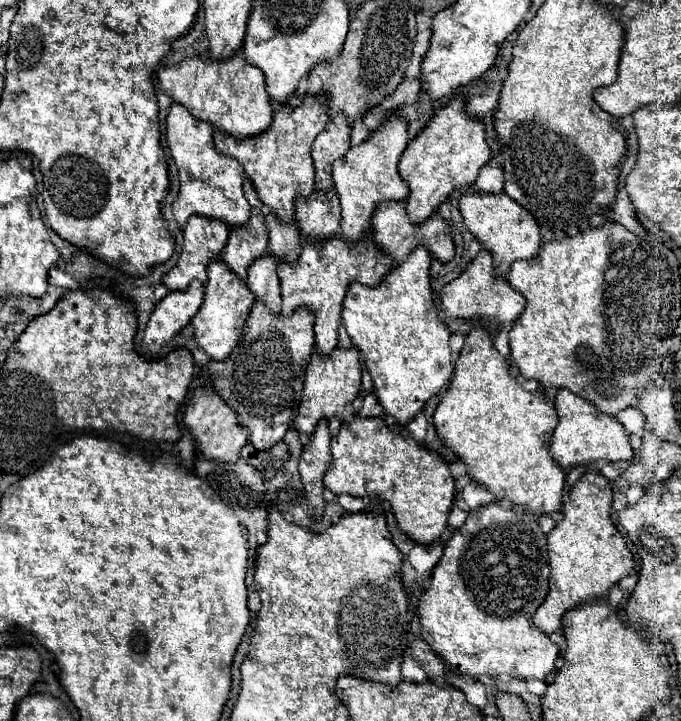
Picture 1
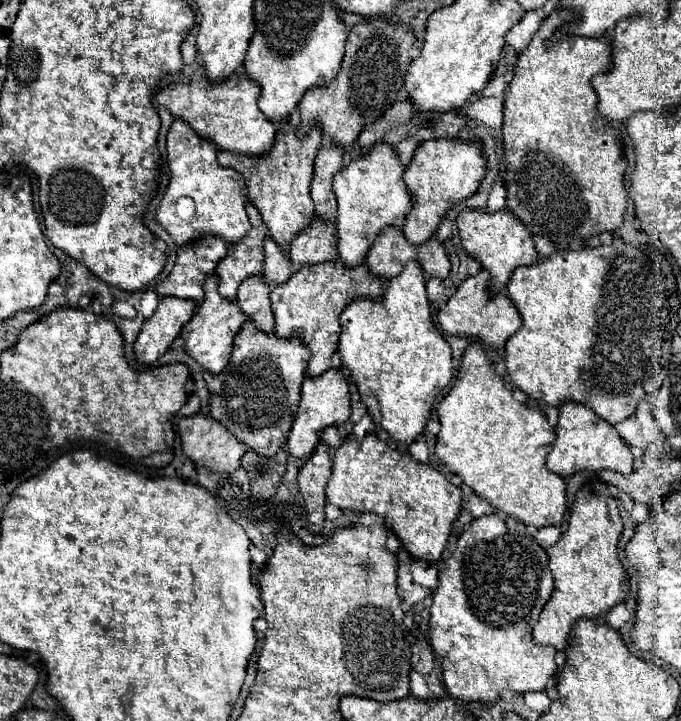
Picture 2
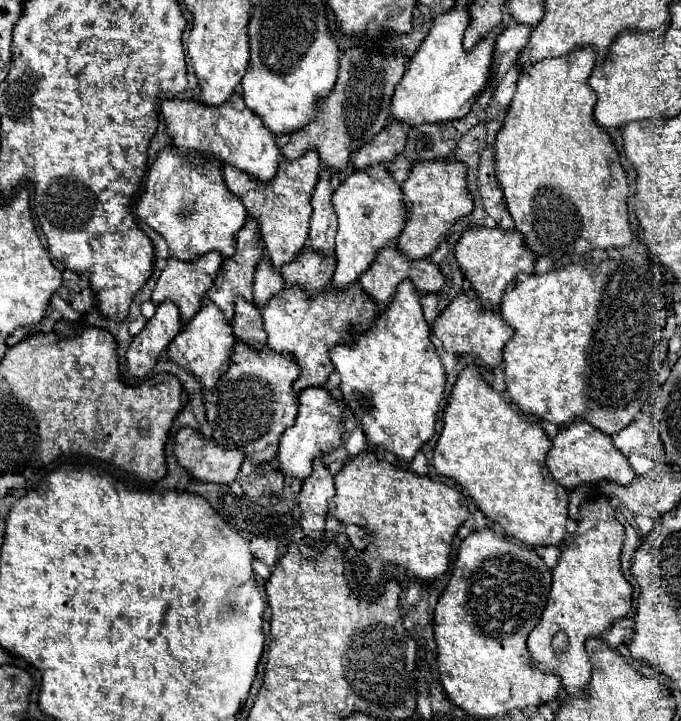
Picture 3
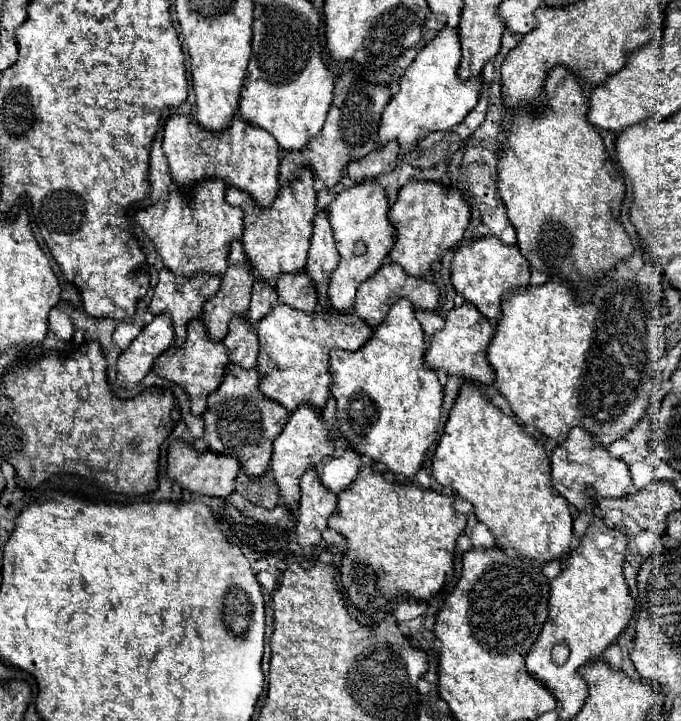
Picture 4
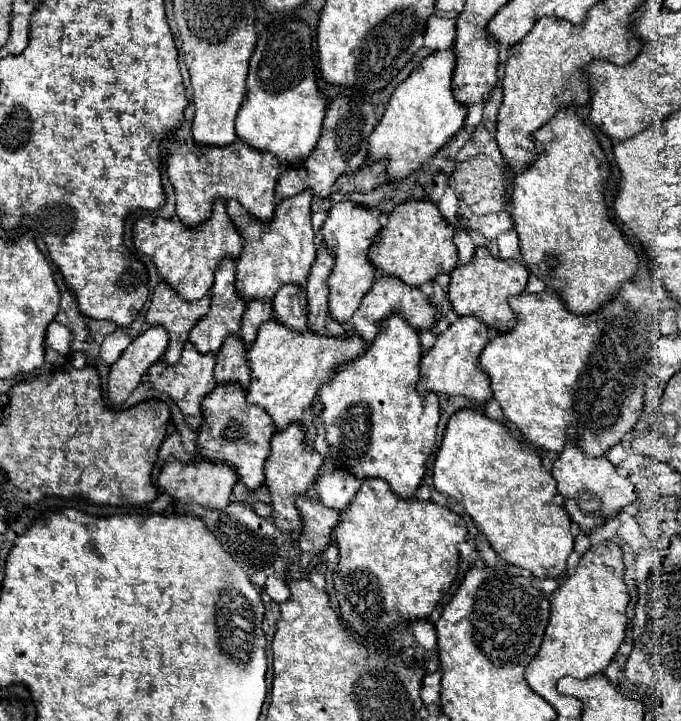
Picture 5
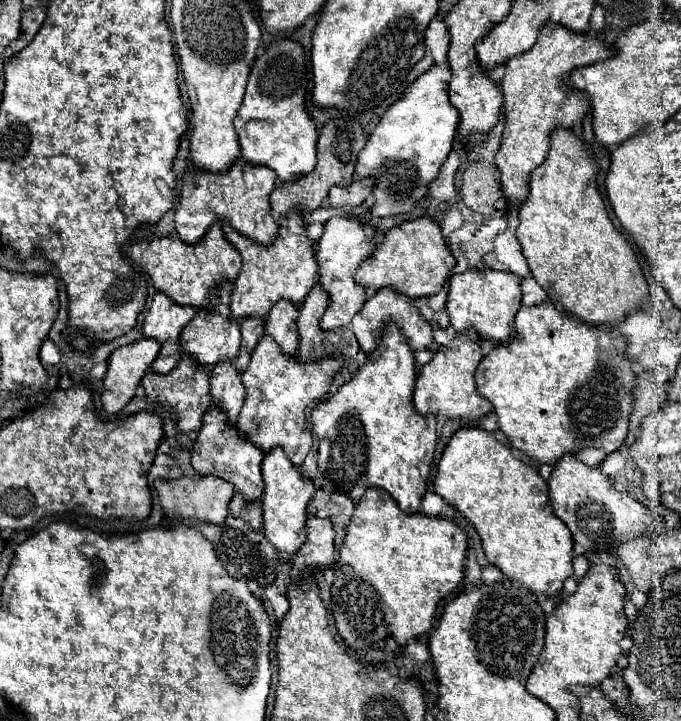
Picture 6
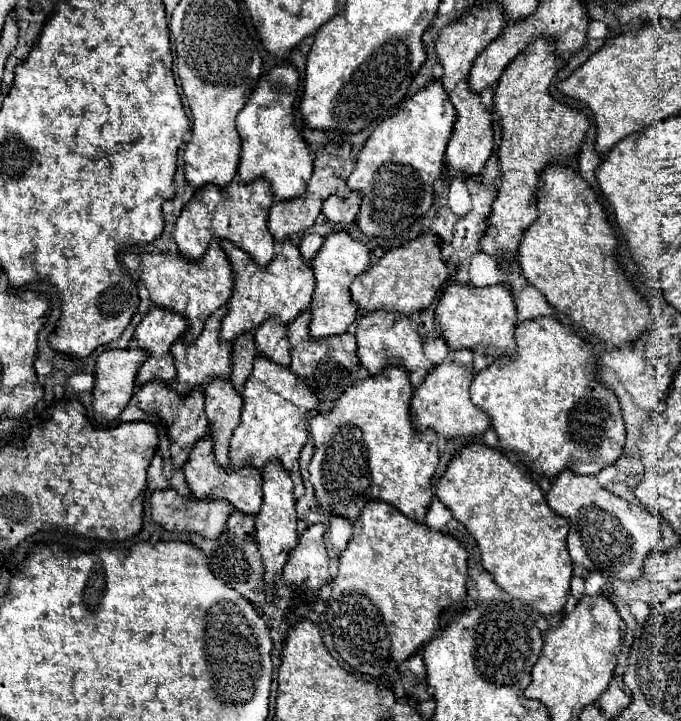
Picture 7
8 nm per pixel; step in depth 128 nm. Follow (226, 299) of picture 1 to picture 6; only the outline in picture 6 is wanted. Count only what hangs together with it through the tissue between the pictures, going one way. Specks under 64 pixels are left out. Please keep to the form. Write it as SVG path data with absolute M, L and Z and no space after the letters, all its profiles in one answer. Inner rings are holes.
M184 354L182 360L178 362L178 366L170 372L170 374L156 374L156 372L148 372L142 378L142 386L146 390L148 400L152 402L162 402L162 404L174 404L172 412L176 418L176 426L182 434L190 434L190 432L198 432L202 426L202 416L204 412L210 408L212 398L210 398L210 372L196 364L194 356Z

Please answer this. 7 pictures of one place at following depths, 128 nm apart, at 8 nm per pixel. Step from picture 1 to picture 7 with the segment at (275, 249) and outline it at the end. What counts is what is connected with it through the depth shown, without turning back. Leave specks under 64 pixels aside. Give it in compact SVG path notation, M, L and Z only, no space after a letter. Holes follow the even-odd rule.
M244 332L234 340L232 346L232 376L230 382L234 384L236 390L242 390L246 378L252 372L252 362L256 356L256 346L254 346L254 334L252 332Z

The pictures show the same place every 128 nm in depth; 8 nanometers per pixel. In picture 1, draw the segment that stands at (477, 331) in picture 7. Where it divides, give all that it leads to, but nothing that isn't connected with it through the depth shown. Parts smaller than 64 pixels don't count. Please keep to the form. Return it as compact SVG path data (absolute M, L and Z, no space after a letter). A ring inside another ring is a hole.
M466 190L460 198L460 212L464 218L464 224L476 236L486 250L494 256L494 272L498 276L506 276L512 262L526 260L538 254L540 250L540 228L534 216L526 208L522 208L518 202L512 202L504 192L500 194L482 194L476 190Z

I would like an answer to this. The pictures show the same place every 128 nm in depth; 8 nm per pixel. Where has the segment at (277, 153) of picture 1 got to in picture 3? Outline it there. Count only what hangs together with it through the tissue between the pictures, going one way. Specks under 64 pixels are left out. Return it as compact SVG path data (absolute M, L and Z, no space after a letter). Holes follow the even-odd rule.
M310 150L296 160L280 158L276 178L268 182L250 178L242 170L236 170L236 166L232 164L222 164L222 174L230 192L242 200L242 204L248 210L248 216L258 220L260 236L274 268L280 268L286 262L294 260L296 254L306 246L308 230L310 230L310 216L312 216L310 196L314 192L320 170L322 166L320 166L320 158L316 156L316 150Z

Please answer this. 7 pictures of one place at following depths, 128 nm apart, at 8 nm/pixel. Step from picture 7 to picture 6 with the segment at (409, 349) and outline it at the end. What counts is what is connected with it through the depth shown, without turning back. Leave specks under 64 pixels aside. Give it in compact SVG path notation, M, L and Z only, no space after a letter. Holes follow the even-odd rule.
M382 288L382 290L378 290L378 292L374 292L374 294L366 300L366 304L362 306L362 310L360 310L360 312L354 316L354 320L352 320L352 332L356 334L358 344L360 344L360 348L362 348L366 354L370 354L370 352L378 346L378 332L382 332L382 328L384 328L386 324L390 324L390 322L398 324L398 328L402 330L402 334L406 336L408 344L410 344L414 350L418 350L418 348L434 348L432 328L430 328L430 324L420 316L418 308L414 306L414 300L412 300L412 298L408 300L408 296L402 296L402 294L396 292L394 288Z

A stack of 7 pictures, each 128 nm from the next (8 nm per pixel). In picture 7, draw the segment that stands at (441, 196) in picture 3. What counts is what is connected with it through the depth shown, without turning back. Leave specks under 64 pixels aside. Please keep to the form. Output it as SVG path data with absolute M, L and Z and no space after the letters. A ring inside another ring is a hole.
M420 234L418 238L410 240L404 246L390 248L376 264L366 268L362 274L354 278L350 284L352 300L358 304L360 314L372 312L372 310L390 310L400 314L414 314L424 308L428 308L438 290L446 280L450 280L456 274L456 268L452 268L448 262L440 256L440 240L436 234Z

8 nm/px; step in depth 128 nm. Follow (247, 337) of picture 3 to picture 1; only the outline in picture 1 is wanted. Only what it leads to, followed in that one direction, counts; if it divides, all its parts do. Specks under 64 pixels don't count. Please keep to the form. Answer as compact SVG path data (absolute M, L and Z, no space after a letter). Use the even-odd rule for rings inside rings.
M272 254L260 256L248 268L246 284L252 290L256 300L262 300L272 312L280 312L282 296L280 296L280 278L278 278L278 260Z

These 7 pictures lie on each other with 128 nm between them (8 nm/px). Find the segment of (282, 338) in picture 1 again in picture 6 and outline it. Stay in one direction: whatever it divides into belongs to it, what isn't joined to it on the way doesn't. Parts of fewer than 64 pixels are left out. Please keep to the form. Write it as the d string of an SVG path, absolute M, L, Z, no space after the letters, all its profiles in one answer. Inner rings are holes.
M212 404L206 410L206 414L202 418L202 428L200 428L194 448L192 448L192 466L194 466L196 474L224 478L224 480L232 482L246 500L256 500L262 496L262 490L264 490L262 472L260 472L262 458L264 458L264 452L260 452L260 448L256 448L256 444L252 444L246 436L242 436L236 426L228 424L228 416L220 406Z

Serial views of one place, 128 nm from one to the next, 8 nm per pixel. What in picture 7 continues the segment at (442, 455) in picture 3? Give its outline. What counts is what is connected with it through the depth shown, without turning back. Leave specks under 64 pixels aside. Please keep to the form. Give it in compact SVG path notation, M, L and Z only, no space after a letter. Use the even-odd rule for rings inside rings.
M480 440L466 444L448 462L446 472L436 484L436 496L452 510L452 516L462 522L476 538L482 554L482 566L494 576L494 582L500 588L504 588L512 598L526 602L532 610L546 618L554 618L564 610L572 578L572 560L566 548L568 520L552 512L540 486L522 466L510 462L510 458L502 450L490 448Z

